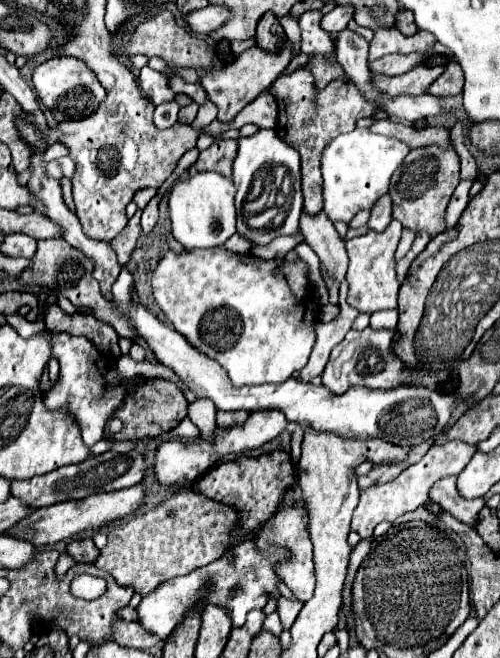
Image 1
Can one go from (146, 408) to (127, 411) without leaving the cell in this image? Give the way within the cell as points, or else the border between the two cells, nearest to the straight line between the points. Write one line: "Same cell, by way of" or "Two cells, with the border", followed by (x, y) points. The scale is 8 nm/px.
Same cell, by way of (137, 410)

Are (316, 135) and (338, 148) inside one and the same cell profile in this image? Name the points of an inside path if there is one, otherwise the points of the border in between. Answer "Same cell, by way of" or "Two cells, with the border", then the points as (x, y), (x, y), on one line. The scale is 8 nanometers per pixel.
Two cells, with the border (323, 210), (323, 177), (321, 173), (321, 156), (323, 154), (323, 151), (334, 139), (336, 139), (336, 137), (342, 134), (350, 133), (357, 126)

